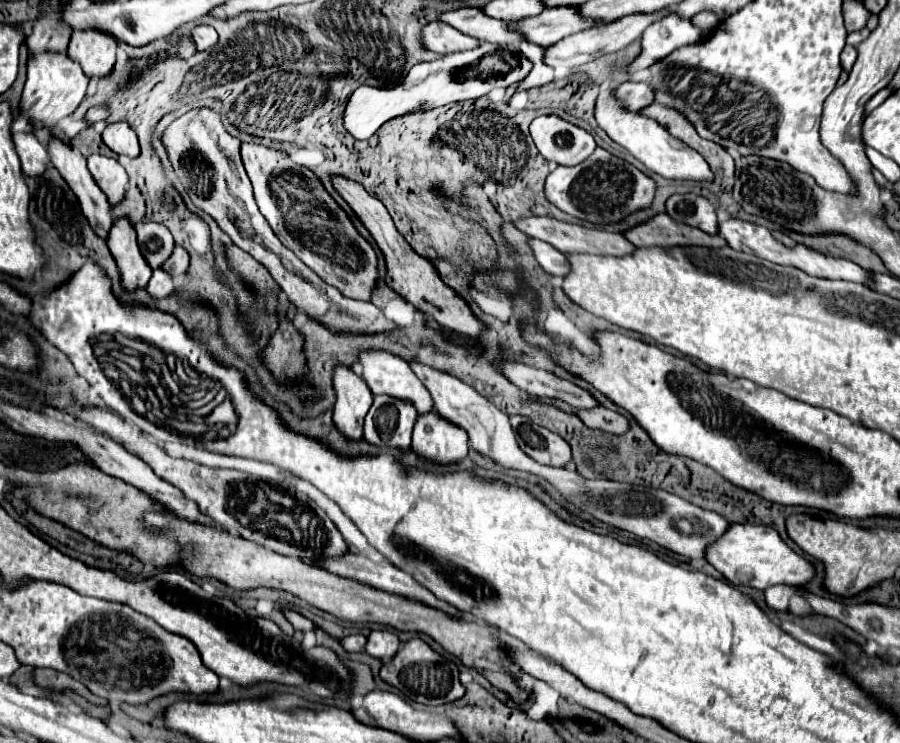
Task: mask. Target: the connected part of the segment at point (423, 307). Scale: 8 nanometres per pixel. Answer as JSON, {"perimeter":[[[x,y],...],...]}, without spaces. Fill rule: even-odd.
{"perimeter":[[[331,175],[331,183],[333,183],[335,191],[349,203],[349,207],[355,211],[355,215],[359,217],[359,221],[363,223],[363,227],[371,233],[371,237],[373,237],[375,243],[379,245],[379,249],[381,249],[381,253],[383,253],[383,257],[385,257],[385,265],[387,265],[385,283],[387,283],[393,291],[397,291],[403,299],[407,299],[409,303],[413,303],[419,311],[425,311],[425,313],[421,313],[423,319],[425,319],[425,325],[431,327],[433,331],[437,331],[449,345],[457,345],[457,347],[465,349],[465,351],[467,351],[469,355],[473,355],[473,357],[483,355],[483,353],[485,353],[485,347],[483,347],[479,341],[471,339],[471,337],[479,337],[479,335],[487,329],[487,325],[485,325],[481,319],[477,319],[475,313],[471,311],[471,307],[467,305],[467,301],[465,301],[453,287],[449,287],[449,285],[441,279],[441,275],[439,275],[439,271],[435,269],[435,265],[433,265],[429,259],[421,257],[421,255],[405,241],[405,237],[397,231],[397,227],[395,227],[391,215],[389,215],[387,209],[385,209],[385,205],[381,205],[381,201],[379,201],[375,195],[367,193],[365,187],[363,187],[361,183],[357,183],[357,181],[353,181],[353,179],[347,179],[347,177],[343,177],[343,175]]]}

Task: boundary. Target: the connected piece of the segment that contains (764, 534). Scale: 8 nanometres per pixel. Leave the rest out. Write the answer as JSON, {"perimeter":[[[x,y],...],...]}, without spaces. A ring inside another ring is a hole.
{"perimeter":[[[731,525],[729,531],[707,549],[707,561],[733,585],[767,589],[779,583],[805,585],[815,579],[815,565],[801,553],[787,547],[773,527],[765,525]]]}

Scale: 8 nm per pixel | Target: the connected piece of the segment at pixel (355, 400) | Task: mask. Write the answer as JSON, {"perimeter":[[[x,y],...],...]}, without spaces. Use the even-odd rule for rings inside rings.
{"perimeter":[[[343,363],[335,365],[333,389],[337,397],[333,413],[337,429],[349,439],[361,439],[363,419],[373,403],[371,389],[367,389],[367,383],[359,375],[355,375],[351,367]]]}

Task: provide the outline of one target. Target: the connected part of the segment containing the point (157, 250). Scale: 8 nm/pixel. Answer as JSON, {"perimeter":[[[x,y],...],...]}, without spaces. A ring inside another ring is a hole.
{"perimeter":[[[153,221],[137,223],[135,231],[137,231],[137,241],[141,247],[141,253],[147,259],[147,263],[153,269],[161,267],[167,261],[167,257],[171,257],[171,253],[173,253],[175,241],[171,237],[171,231],[165,225],[159,225]]]}

